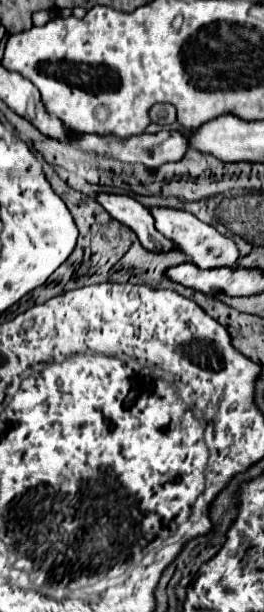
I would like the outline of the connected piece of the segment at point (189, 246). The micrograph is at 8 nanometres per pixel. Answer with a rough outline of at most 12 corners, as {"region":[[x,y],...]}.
{"region":[[149,207],[201,269],[237,267],[237,247],[193,213]]}

